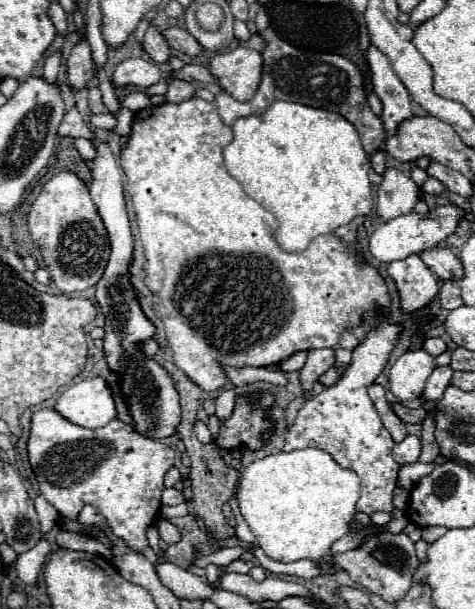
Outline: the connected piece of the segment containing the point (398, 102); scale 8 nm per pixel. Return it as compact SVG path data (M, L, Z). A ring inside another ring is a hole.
M370 47L366 57L368 57L370 71L372 71L374 93L380 97L380 101L384 105L384 111L380 117L382 117L386 133L390 137L390 135L394 135L398 123L412 117L410 95L408 95L406 87L402 85L402 81L398 79L398 75L394 73L394 69L390 65L384 65L384 55L376 47Z

